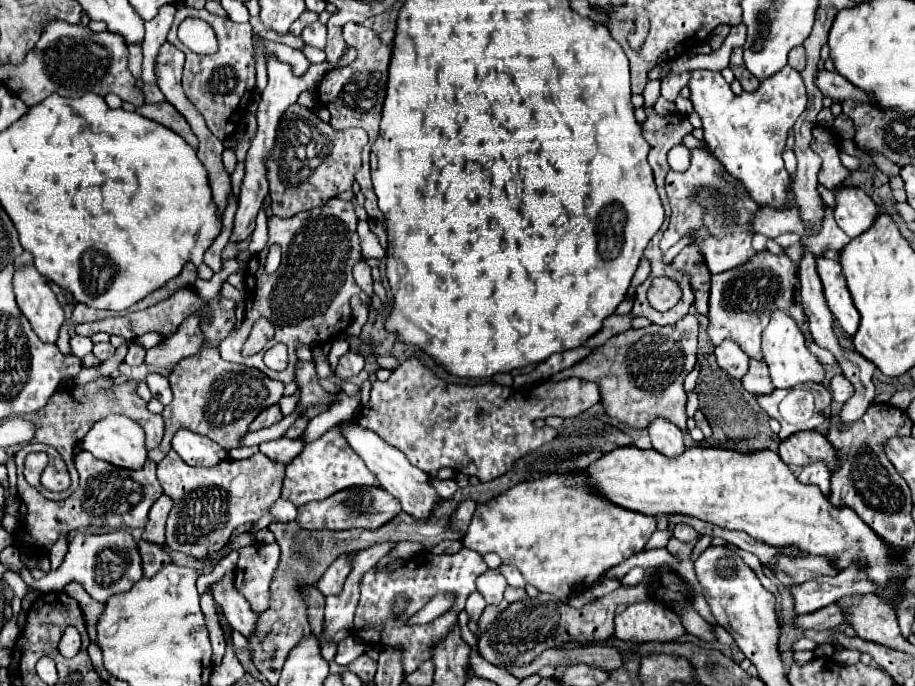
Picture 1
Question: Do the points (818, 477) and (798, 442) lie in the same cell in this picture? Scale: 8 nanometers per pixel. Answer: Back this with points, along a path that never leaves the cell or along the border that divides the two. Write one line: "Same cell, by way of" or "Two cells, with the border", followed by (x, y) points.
Two cells, with the border (800, 469), (809, 465), (809, 463), (819, 462), (821, 460), (825, 462), (825, 465), (827, 465), (829, 471), (832, 472)

